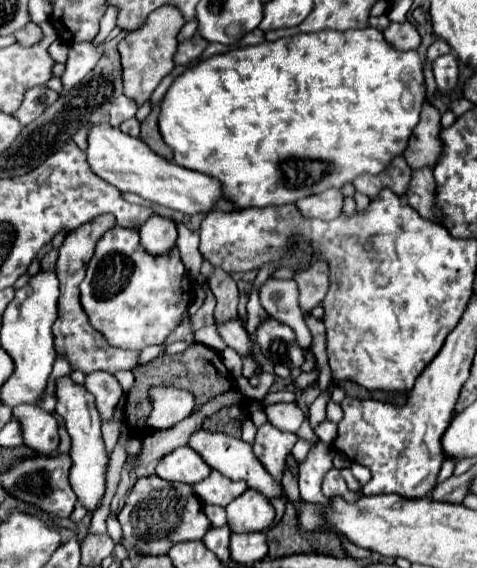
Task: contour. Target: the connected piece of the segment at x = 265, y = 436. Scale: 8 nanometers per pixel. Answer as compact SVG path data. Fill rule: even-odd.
M269 421L257 429L253 451L255 451L257 459L265 465L265 469L269 473L273 473L273 477L277 481L281 481L281 477L283 477L285 459L291 453L295 441L297 441L295 433L279 431Z

